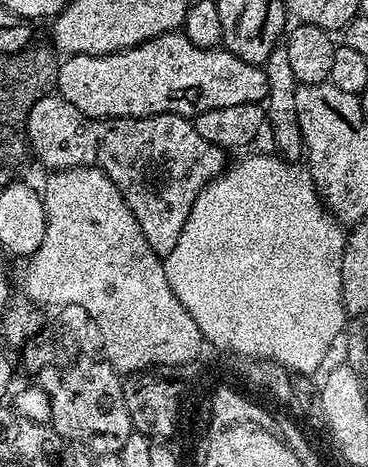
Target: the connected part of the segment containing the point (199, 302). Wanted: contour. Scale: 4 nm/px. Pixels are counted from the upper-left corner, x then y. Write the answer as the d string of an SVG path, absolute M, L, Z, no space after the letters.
M279 155L272 156L244 156L236 165L220 173L212 183L200 191L200 197L194 202L190 210L190 218L182 230L182 238L178 238L178 246L163 261L166 278L172 279L173 287L179 292L180 299L192 310L192 315L199 320L200 327L217 344L227 348L235 348L240 352L252 353L256 356L275 356L293 368L301 368L309 373L322 368L320 357L329 341L336 336L336 331L345 331L346 313L344 310L344 294L342 292L342 254L346 232L338 223L335 216L329 214L320 193L312 183L312 175L296 162L289 162Z

